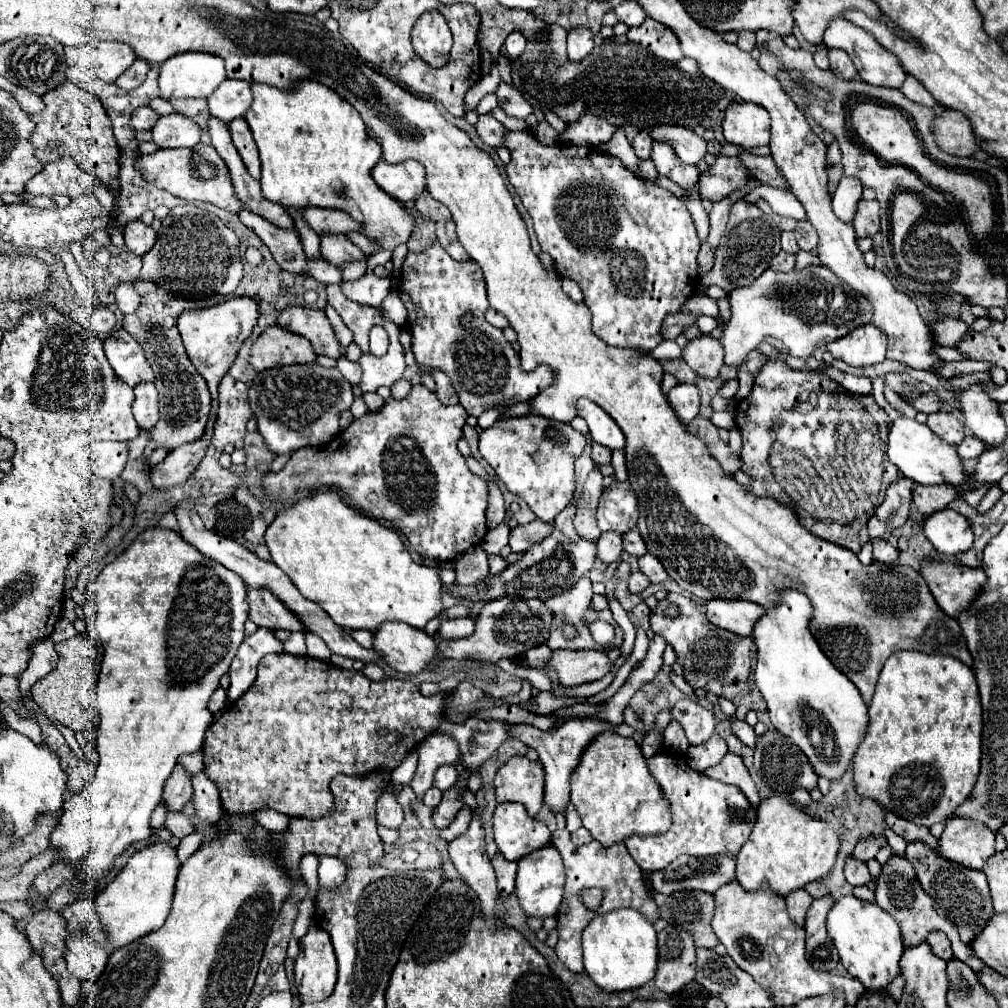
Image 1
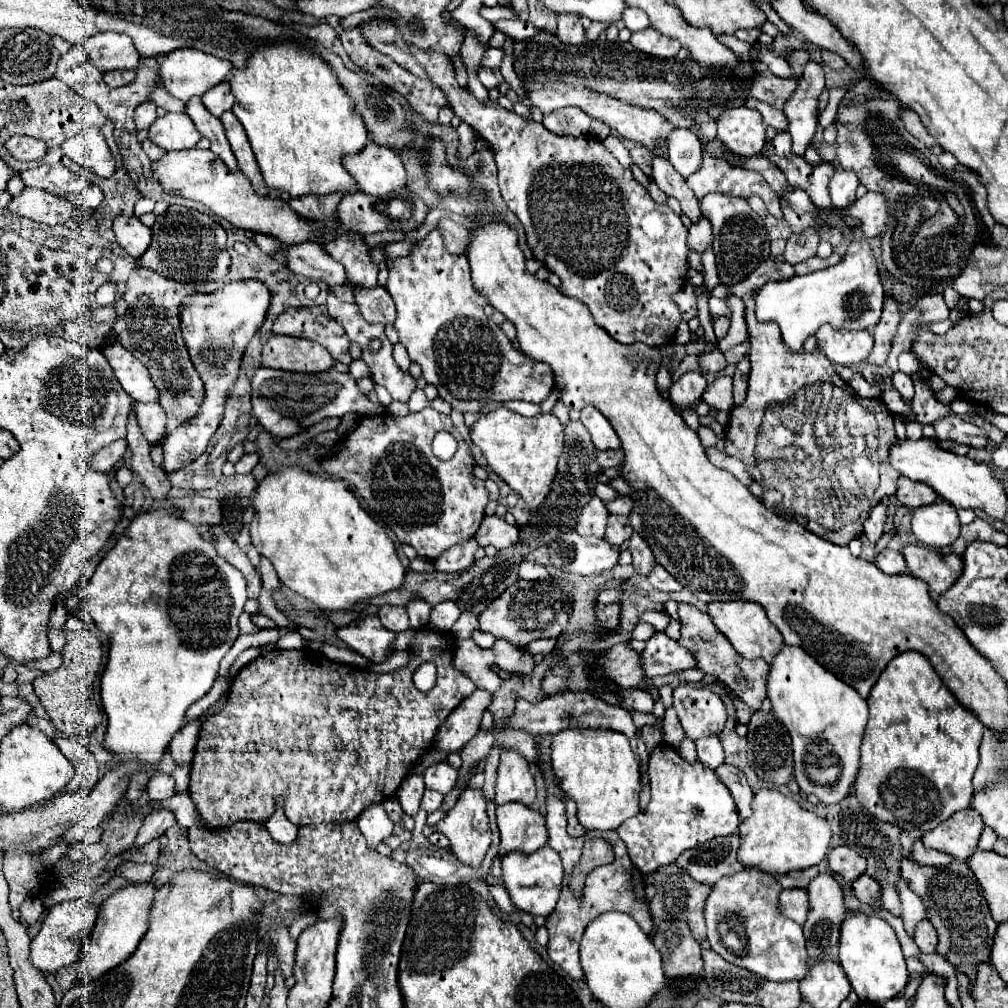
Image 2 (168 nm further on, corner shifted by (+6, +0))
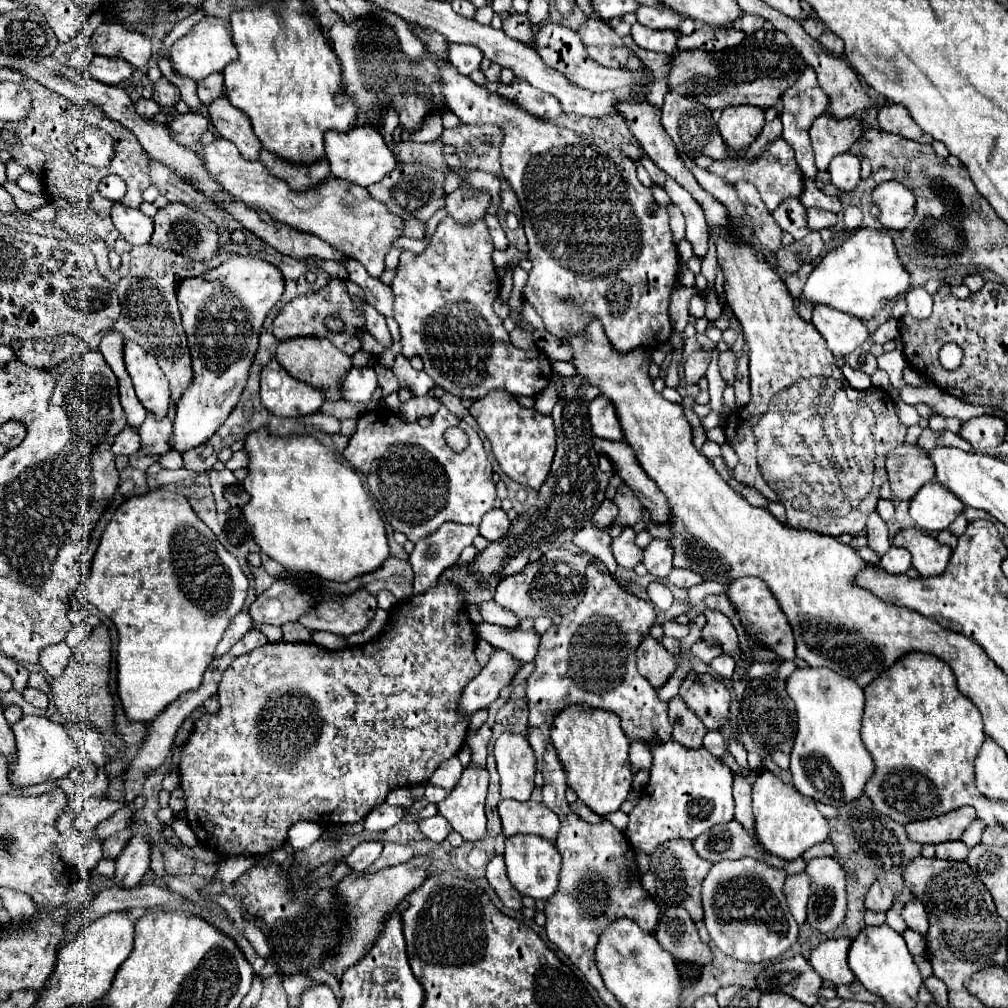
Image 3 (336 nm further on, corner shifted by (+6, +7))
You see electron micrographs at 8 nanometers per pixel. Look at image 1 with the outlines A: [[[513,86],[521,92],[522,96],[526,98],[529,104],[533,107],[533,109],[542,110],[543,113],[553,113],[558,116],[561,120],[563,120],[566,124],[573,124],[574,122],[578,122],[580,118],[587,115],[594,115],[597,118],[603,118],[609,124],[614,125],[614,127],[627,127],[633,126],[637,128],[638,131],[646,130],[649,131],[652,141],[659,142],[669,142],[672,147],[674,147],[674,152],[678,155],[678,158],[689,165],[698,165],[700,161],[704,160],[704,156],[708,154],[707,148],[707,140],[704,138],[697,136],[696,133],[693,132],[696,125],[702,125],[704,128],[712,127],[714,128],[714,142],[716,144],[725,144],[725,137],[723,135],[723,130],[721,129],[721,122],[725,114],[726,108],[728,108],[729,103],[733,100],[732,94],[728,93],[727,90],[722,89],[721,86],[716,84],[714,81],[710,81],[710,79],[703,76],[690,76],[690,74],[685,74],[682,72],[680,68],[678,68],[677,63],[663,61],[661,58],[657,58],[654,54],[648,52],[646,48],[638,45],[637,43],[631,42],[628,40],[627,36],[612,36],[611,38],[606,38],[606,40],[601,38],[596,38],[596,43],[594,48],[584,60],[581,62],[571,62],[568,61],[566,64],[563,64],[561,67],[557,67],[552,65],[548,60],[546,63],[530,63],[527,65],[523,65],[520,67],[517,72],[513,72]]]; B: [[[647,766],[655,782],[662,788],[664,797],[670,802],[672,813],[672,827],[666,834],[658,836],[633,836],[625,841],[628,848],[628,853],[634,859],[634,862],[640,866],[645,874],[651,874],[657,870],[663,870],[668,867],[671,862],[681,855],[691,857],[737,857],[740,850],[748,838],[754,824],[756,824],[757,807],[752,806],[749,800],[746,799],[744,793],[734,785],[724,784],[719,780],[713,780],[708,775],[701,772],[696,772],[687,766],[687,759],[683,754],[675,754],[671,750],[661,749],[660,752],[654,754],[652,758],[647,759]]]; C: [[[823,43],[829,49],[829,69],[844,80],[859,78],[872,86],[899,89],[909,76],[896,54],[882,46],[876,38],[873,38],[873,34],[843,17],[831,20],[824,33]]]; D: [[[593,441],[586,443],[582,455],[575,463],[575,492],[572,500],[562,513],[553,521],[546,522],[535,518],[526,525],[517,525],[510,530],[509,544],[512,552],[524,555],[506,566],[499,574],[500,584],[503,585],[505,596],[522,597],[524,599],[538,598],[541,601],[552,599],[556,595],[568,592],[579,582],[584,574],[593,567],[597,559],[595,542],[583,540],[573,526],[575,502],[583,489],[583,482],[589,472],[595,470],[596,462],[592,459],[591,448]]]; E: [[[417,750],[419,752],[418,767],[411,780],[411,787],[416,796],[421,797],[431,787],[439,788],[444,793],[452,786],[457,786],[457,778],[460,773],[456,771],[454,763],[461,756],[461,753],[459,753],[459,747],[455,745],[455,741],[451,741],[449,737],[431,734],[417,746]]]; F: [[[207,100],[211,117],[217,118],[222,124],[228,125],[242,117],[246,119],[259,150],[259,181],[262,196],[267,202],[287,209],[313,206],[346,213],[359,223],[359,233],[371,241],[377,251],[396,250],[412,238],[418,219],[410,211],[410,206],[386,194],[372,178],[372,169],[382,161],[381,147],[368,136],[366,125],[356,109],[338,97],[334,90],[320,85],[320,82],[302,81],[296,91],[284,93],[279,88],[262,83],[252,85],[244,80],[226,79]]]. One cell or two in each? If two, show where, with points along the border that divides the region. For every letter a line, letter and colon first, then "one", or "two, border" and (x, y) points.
A: two, border (692, 129), (684, 125), (662, 124), (648, 130)
B: one
C: two, border (829, 49), (832, 47), (842, 49), (853, 62), (858, 77)
D: two, border (553, 521), (553, 528), (549, 534), (524, 552)
E: two, border (453, 764), (444, 763), (435, 770), (432, 778), (433, 786)
F: two, border (252, 85), (252, 101), (243, 117)

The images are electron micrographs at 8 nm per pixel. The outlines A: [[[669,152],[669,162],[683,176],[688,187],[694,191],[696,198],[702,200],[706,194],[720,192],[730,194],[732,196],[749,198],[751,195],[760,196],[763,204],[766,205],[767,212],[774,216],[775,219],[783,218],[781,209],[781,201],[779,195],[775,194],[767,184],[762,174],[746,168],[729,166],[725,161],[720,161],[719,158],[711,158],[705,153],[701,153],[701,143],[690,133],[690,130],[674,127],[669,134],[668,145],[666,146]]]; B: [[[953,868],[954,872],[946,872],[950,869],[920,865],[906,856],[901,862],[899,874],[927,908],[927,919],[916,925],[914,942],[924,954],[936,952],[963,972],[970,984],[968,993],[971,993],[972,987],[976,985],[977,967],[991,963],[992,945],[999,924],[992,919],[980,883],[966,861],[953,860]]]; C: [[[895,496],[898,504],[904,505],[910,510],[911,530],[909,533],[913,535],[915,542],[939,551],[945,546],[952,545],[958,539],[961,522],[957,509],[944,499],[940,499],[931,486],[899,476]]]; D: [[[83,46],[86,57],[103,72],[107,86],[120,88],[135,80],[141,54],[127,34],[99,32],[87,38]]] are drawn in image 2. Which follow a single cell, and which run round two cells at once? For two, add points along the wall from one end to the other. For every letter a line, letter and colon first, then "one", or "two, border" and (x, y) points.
A: two, border (702, 154), (700, 166), (685, 179)
B: two, border (927, 918), (937, 935), (935, 951)
C: two, border (938, 498), (930, 503), (913, 507), (910, 510)
D: two, border (136, 71), (131, 68), (124, 68), (111, 69), (103, 73)

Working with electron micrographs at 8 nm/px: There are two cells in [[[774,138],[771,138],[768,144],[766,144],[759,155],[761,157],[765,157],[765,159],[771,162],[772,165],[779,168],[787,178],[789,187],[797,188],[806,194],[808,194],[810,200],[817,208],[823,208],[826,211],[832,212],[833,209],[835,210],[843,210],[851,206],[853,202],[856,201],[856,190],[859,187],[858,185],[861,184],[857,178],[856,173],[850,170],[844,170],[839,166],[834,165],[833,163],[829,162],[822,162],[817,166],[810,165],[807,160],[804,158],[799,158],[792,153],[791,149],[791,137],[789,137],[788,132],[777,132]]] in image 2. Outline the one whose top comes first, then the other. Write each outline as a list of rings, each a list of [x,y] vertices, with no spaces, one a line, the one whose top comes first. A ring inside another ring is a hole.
[[[788,132],[777,133],[763,147],[759,155],[765,157],[784,173],[789,187],[797,188],[808,194],[817,208],[832,212],[834,206],[828,184],[838,166],[825,161],[817,166],[810,165],[807,160],[792,153],[792,141]]]
[[[837,167],[828,184],[829,194],[835,210],[846,209],[856,201],[856,190],[859,184],[861,183],[856,173]]]

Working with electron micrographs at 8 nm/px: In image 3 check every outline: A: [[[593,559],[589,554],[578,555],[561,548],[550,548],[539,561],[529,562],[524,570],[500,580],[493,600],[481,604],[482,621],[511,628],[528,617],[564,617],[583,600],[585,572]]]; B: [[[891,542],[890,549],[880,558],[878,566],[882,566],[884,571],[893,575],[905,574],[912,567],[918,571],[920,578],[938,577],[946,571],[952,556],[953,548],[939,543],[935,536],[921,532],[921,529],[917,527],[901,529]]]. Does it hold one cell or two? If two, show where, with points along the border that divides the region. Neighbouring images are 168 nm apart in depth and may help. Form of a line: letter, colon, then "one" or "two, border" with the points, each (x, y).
A: two, border (493, 601), (507, 609), (518, 620)
B: two, border (892, 545), (901, 546), (909, 552), (911, 566)

